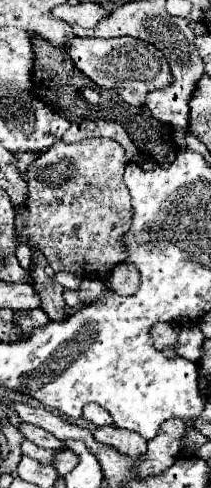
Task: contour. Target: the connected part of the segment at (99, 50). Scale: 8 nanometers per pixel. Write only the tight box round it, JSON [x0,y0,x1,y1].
[67,37,173,105]

